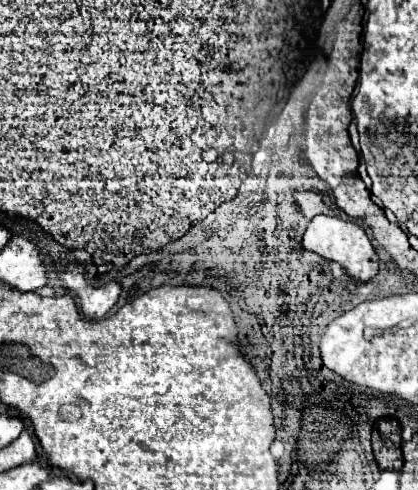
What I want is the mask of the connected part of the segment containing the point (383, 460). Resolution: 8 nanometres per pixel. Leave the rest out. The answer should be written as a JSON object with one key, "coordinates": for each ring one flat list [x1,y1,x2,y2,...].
{"coordinates":[[377,419,373,423,371,445,379,469,401,469,401,427,395,419]]}

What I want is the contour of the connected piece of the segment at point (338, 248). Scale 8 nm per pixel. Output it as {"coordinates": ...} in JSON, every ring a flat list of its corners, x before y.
{"coordinates":[[315,215,305,233,303,233,303,241,301,241,303,249,307,251,313,251,329,261,335,261,339,265,343,265,345,273,353,279,359,279,359,281,369,281,377,269,379,269,379,259,377,259,377,253,375,249,371,247,369,243,369,237,365,235,365,231,357,225,357,223,351,223,351,221,341,221,339,217,329,217,329,215]]}

